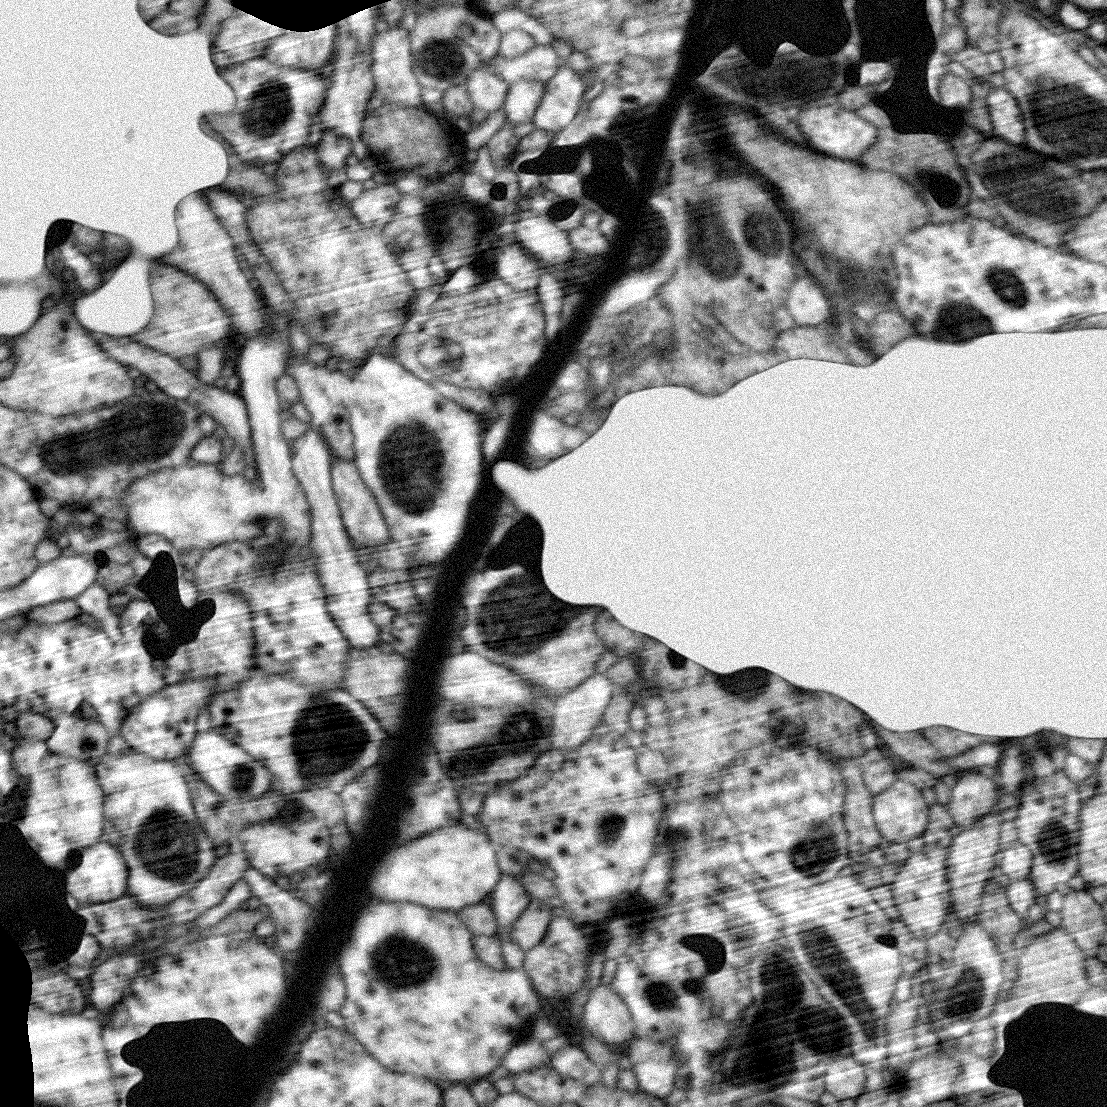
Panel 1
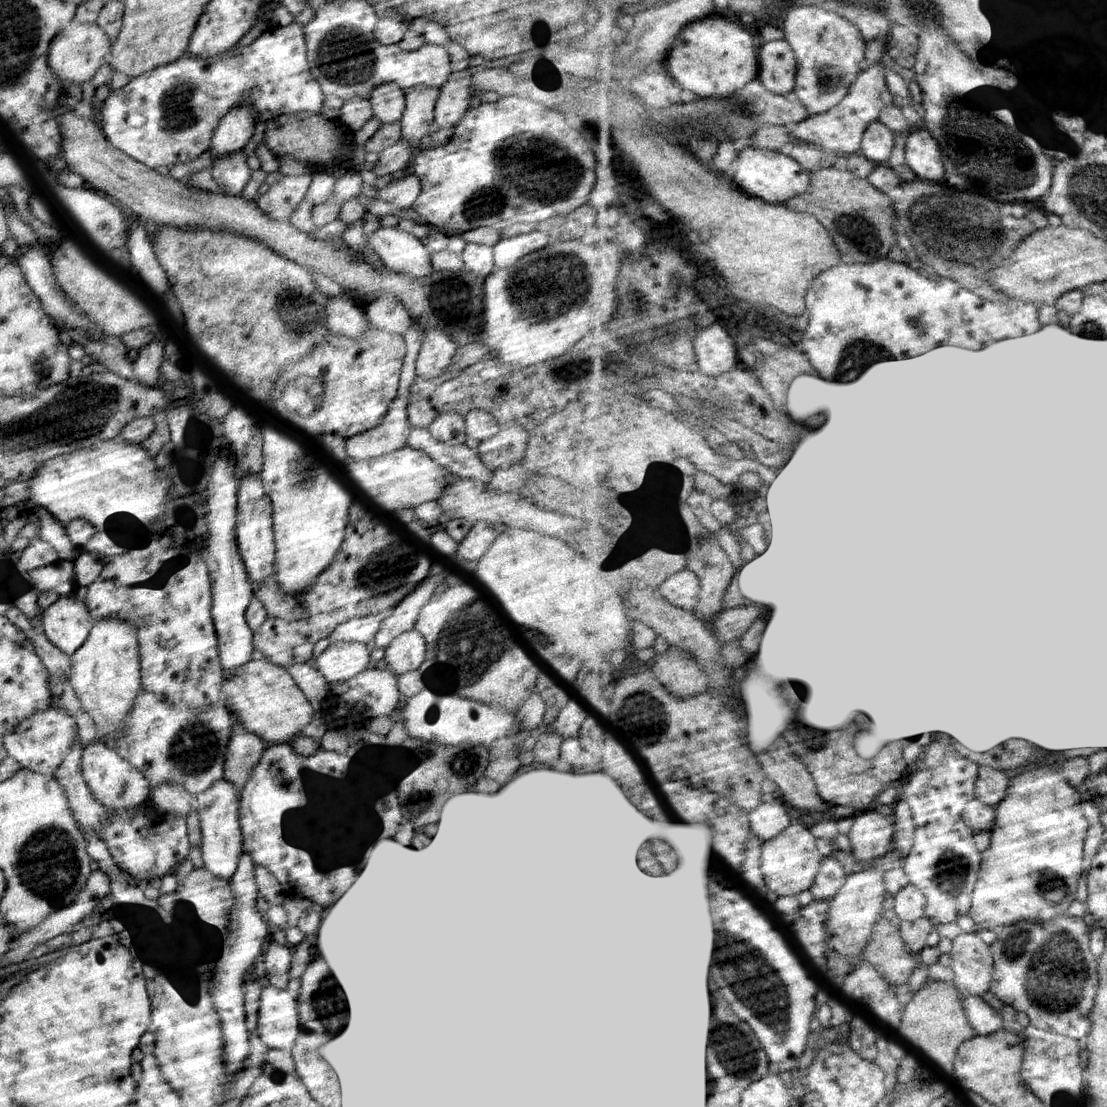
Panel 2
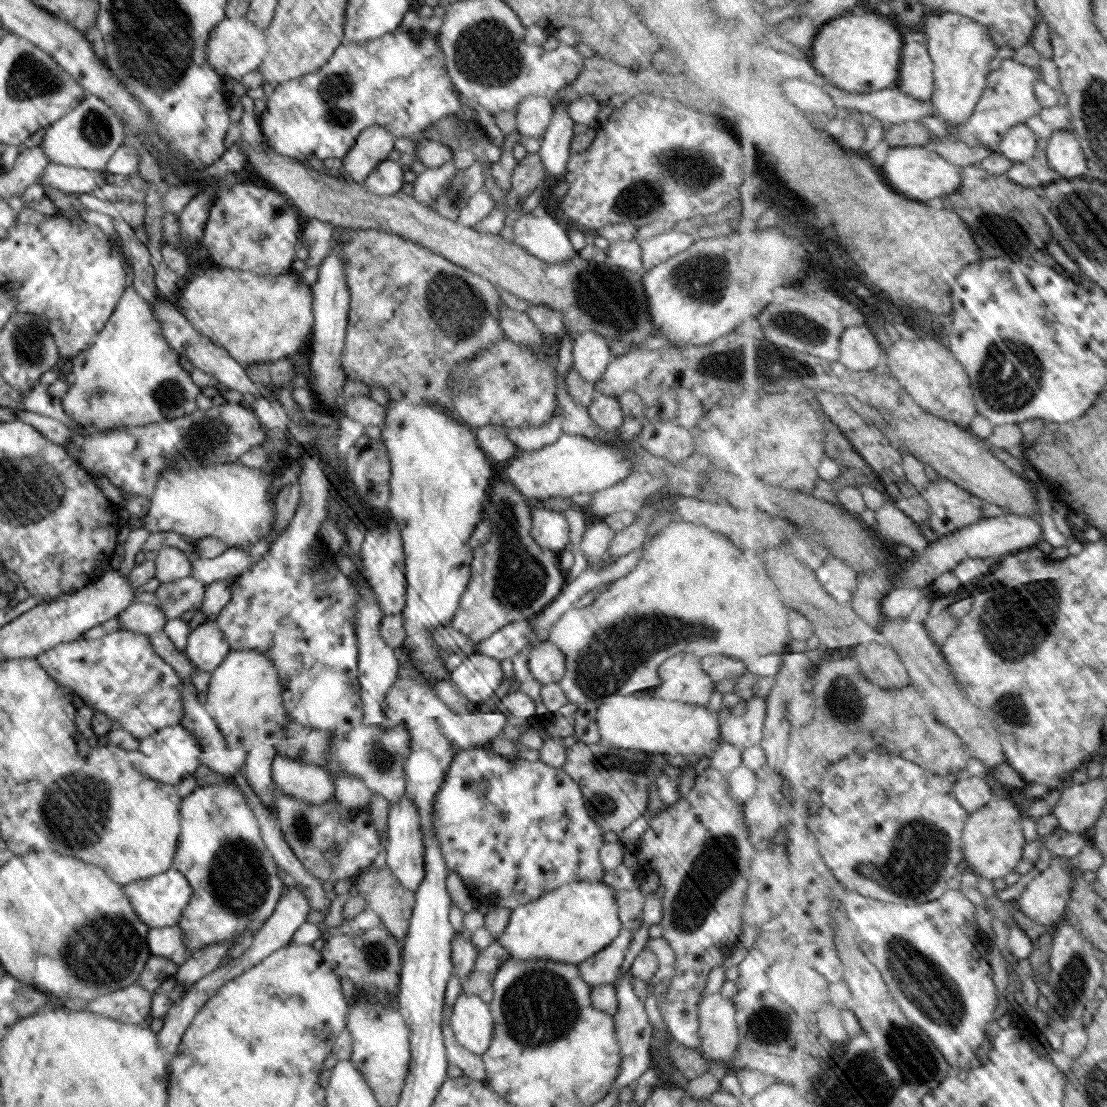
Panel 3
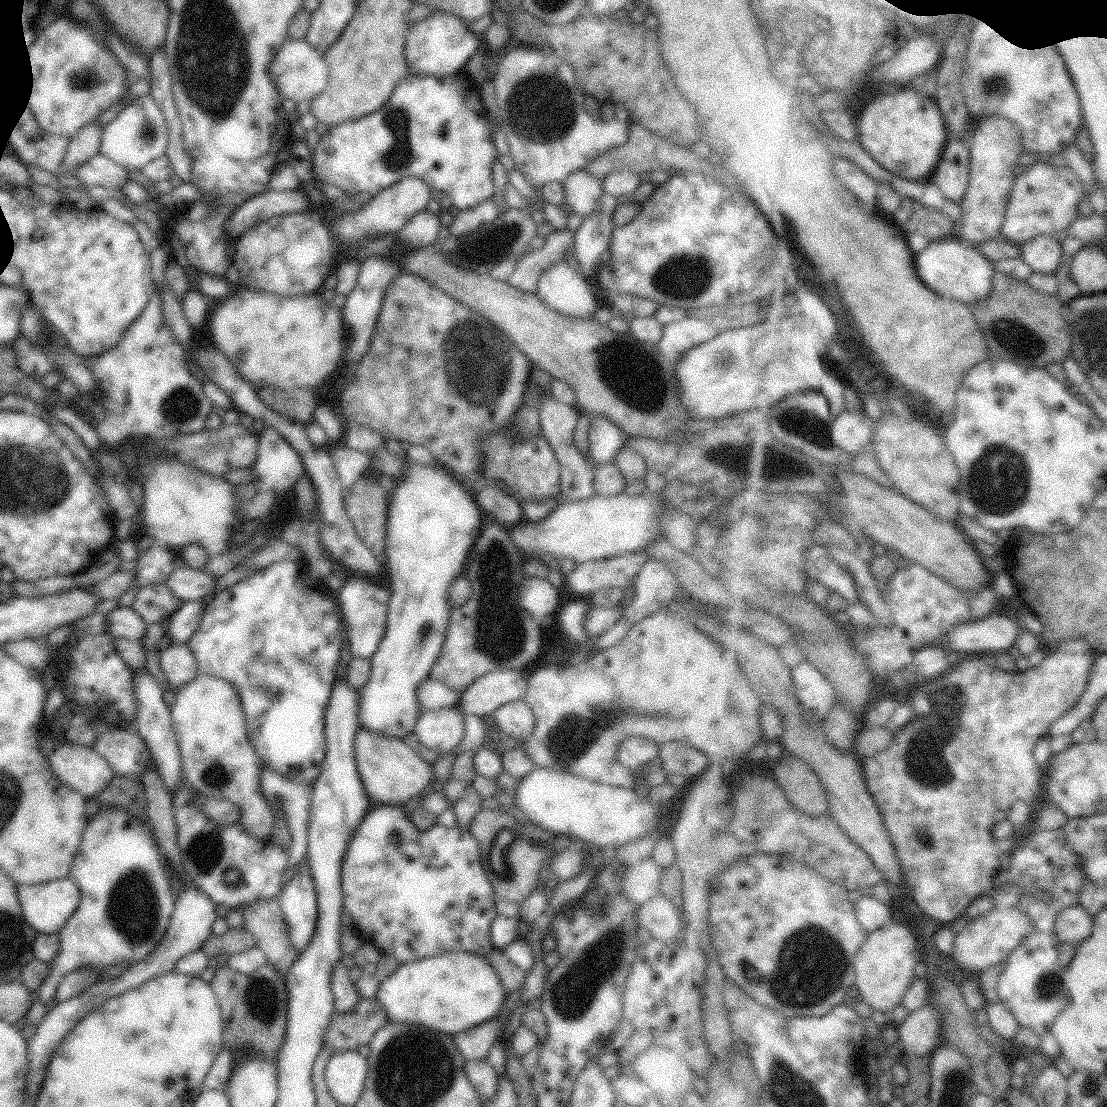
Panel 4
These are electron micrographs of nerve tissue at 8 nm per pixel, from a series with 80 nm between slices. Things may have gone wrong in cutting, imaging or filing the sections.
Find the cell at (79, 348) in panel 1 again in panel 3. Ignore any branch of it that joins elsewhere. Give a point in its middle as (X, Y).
(131, 378)

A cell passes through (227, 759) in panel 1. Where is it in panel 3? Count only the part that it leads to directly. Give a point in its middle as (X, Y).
(314, 785)

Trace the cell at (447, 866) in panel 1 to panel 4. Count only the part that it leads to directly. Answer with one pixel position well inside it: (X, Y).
(447, 994)

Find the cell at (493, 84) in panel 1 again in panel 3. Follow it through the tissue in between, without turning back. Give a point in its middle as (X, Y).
(533, 114)

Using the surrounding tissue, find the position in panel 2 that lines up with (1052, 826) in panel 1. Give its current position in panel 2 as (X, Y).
(947, 870)

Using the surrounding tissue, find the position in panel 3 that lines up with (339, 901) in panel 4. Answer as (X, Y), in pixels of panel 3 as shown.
(443, 854)

